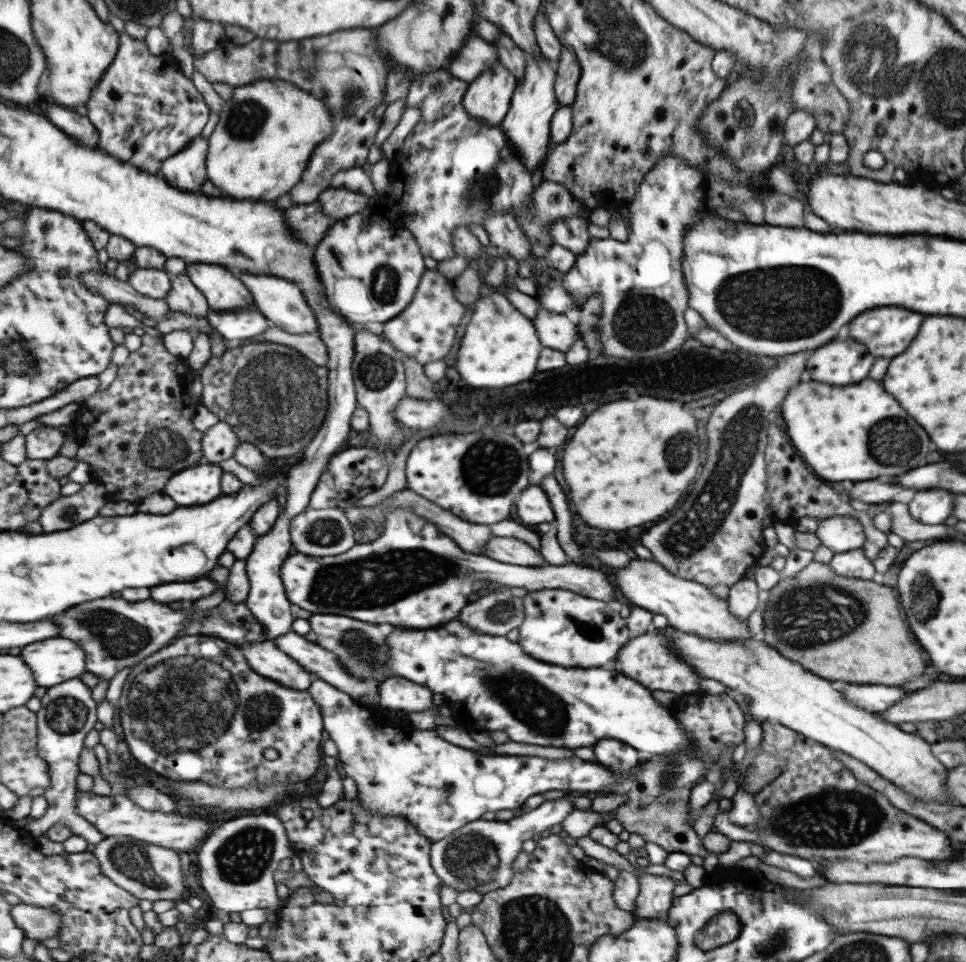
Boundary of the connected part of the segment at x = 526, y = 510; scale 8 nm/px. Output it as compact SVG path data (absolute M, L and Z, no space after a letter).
M538 486L526 488L517 505L518 512L516 514L518 514L518 518L528 525L536 526L536 524L554 520L554 510L550 506L550 500L548 500L546 492Z

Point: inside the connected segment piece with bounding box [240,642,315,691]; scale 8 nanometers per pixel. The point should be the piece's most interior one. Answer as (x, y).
(265, 657)

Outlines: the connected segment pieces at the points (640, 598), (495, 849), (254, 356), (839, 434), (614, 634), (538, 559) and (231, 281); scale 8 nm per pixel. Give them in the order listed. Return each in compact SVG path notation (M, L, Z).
M634 558L628 566L615 570L614 580L616 590L630 603L653 614L664 614L670 625L684 632L696 633L710 640L753 639L748 634L747 620L738 621L730 613L726 598L718 598L708 587L696 580L674 576L669 569L656 561Z
M560 798L548 800L533 811L522 813L507 821L478 819L464 824L446 838L431 844L431 865L444 885L463 891L487 892L504 888L514 876L512 862L523 850L524 841L534 834L545 835L552 826L562 821L575 809L571 801Z
M267 340L244 341L242 345L228 349L224 356L214 355L202 372L202 382L203 404L220 420L233 424L242 442L250 441L273 459L294 456L307 449L326 422L331 405L329 369L291 346Z
M870 378L842 388L820 382L800 384L787 392L780 418L789 426L797 452L818 476L832 482L898 476L924 466L930 452L926 430L900 408L880 382Z
M563 589L529 592L523 600L525 620L518 627L520 636L517 643L536 660L566 668L604 668L618 660L618 652L631 638L624 618L612 610L606 601L600 602L594 597L584 598L580 593Z
M494 537L490 539L484 547L484 553L480 556L518 566L538 567L544 563L543 557L532 546L514 538Z
M191 263L188 274L209 298L214 311L259 308L245 281L220 264Z

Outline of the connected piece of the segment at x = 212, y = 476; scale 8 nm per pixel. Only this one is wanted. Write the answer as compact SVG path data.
M214 463L196 465L186 469L186 472L174 476L168 484L166 492L180 506L198 506L210 504L225 494L222 488L222 478L225 470Z

